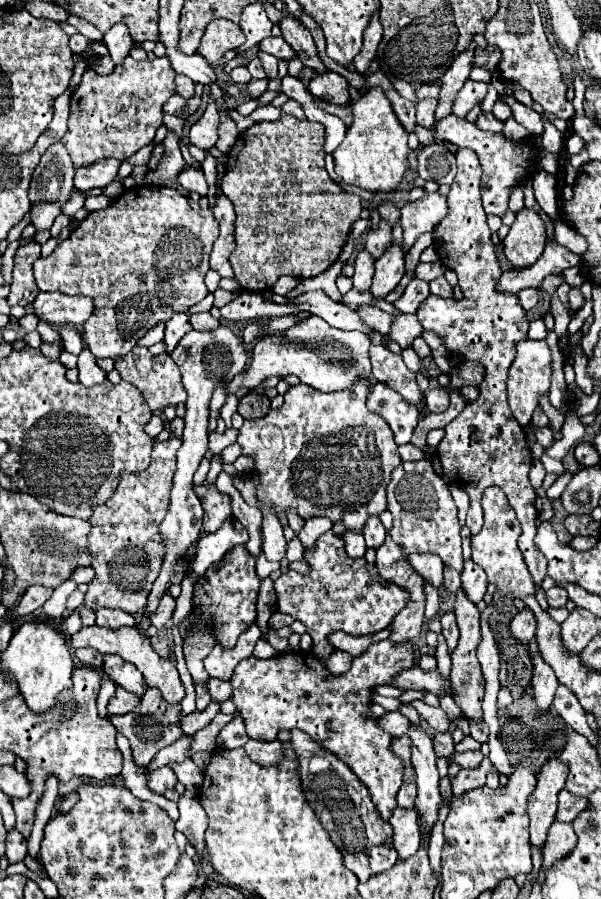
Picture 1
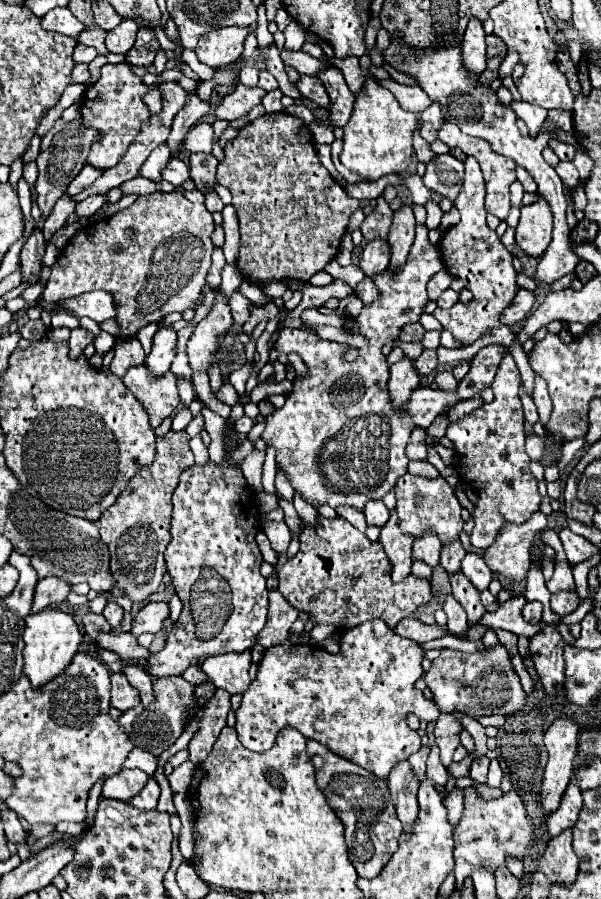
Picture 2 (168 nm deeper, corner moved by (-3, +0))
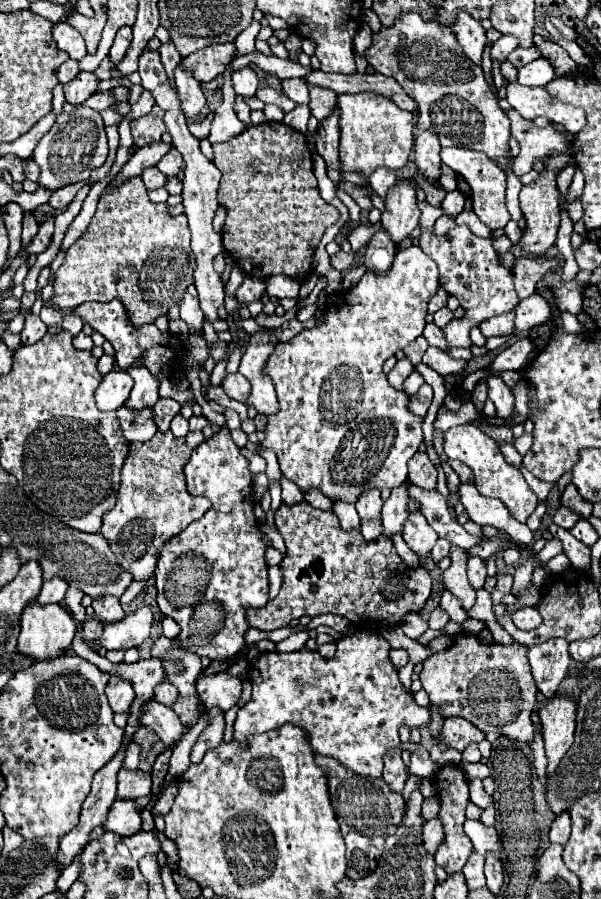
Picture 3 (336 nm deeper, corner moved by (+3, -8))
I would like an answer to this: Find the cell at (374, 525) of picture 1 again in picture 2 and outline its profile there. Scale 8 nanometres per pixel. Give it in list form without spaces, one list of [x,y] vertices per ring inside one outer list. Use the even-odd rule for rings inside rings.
[[[371,500],[369,504],[365,504],[363,512],[365,512],[365,516],[367,516],[367,524],[369,524],[369,526],[383,528],[385,522],[389,520],[389,510],[387,510],[387,506],[383,504],[383,500]]]

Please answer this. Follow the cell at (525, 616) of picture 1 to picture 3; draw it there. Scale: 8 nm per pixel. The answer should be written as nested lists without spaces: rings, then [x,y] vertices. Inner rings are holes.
[[[525,606],[525,608],[519,608],[511,614],[515,626],[519,630],[533,630],[541,624],[541,614],[537,608],[531,608],[531,606]]]

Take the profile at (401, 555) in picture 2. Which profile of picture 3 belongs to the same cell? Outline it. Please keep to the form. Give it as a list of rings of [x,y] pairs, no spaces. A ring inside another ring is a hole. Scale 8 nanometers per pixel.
[[[401,484],[399,488],[395,488],[395,492],[391,492],[389,500],[383,504],[383,536],[393,538],[395,534],[403,532],[403,524],[407,520],[407,486]]]

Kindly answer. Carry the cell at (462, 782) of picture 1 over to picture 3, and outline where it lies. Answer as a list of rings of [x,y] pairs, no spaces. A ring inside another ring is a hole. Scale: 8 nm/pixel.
[[[435,816],[431,820],[427,820],[423,824],[423,844],[427,848],[427,852],[435,852],[439,848],[439,844],[445,840],[445,830],[443,830],[443,822]]]

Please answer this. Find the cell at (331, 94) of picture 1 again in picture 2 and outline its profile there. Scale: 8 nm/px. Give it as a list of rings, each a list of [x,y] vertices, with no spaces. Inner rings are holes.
[[[301,76],[299,82],[297,82],[297,88],[299,88],[299,92],[301,92],[305,98],[309,98],[309,100],[317,102],[319,106],[327,108],[329,96],[327,96],[327,92],[325,92],[325,88],[323,88],[323,84],[321,84],[319,78],[313,78],[313,76]]]

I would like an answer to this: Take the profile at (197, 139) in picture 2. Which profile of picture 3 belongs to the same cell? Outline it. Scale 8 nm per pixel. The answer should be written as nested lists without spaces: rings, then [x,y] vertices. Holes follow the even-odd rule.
[[[171,148],[171,150],[159,160],[157,168],[159,168],[163,174],[167,174],[167,176],[177,176],[179,170],[181,170],[181,164],[183,164],[183,158],[181,158],[179,150],[177,150],[177,148]]]

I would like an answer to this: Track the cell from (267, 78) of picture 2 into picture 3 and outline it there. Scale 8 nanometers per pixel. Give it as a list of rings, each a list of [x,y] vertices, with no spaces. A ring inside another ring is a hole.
[[[269,86],[259,88],[255,96],[257,96],[261,102],[265,102],[265,104],[275,104],[275,106],[279,106],[283,112],[289,112],[289,110],[293,110],[293,108],[297,106],[293,100],[287,100],[287,96],[277,94],[277,92],[275,92],[273,88],[269,88]]]

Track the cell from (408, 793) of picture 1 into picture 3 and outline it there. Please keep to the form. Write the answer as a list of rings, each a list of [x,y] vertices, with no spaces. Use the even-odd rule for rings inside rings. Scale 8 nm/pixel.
[[[419,746],[415,752],[411,752],[409,774],[417,774],[417,776],[423,776],[423,778],[429,778],[433,768],[435,768],[435,762],[431,762],[429,752],[423,746]]]

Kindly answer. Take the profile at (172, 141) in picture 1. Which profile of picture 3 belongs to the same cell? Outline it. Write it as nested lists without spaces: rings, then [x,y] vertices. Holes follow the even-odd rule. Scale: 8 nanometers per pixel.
[[[179,66],[175,70],[175,84],[177,84],[177,96],[179,96],[185,118],[199,116],[201,108],[205,106],[205,96],[201,90],[201,84],[191,76],[191,72],[181,70]]]

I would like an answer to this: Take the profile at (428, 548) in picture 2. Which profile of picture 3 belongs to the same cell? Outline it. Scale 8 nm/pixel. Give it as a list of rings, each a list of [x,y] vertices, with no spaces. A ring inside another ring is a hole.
[[[421,512],[409,514],[407,524],[403,528],[403,540],[419,558],[425,558],[431,554],[431,548],[435,546],[437,538],[439,538],[437,532],[427,524]]]

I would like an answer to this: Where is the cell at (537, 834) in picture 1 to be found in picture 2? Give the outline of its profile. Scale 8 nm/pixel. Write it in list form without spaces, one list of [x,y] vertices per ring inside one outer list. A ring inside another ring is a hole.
[[[557,718],[545,732],[545,748],[549,752],[549,762],[545,768],[545,780],[541,790],[541,804],[547,812],[559,808],[561,796],[571,780],[571,772],[577,756],[579,726],[569,718]]]

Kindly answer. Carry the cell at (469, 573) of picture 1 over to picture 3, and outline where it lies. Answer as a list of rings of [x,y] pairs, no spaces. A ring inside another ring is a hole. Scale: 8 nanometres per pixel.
[[[477,556],[469,558],[467,560],[467,576],[469,576],[469,582],[473,586],[473,590],[481,590],[483,584],[485,584],[485,578],[487,578],[487,572],[485,572],[485,562]]]

